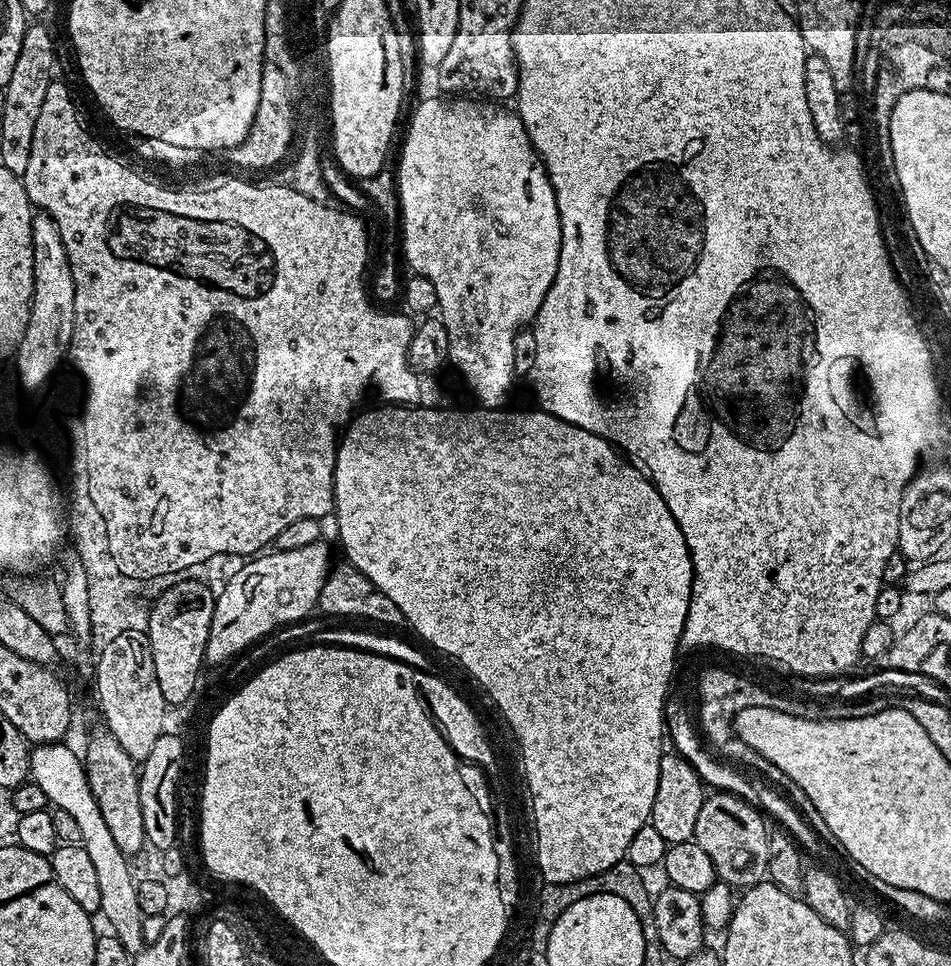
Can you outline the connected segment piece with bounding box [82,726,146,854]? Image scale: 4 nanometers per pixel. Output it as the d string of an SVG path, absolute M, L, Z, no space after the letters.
M97 726L93 730L92 737L88 740L88 749L82 752L82 756L86 761L86 767L88 769L90 790L98 802L98 810L102 810L102 818L106 818L106 826L109 828L114 842L118 842L118 846L126 854L142 851L143 848L146 848L146 841L144 839L144 823L142 822L140 773L138 771L137 761L132 760L130 754L126 754L126 750L122 750L122 746L118 746L118 738L111 736L107 728L103 726Z

